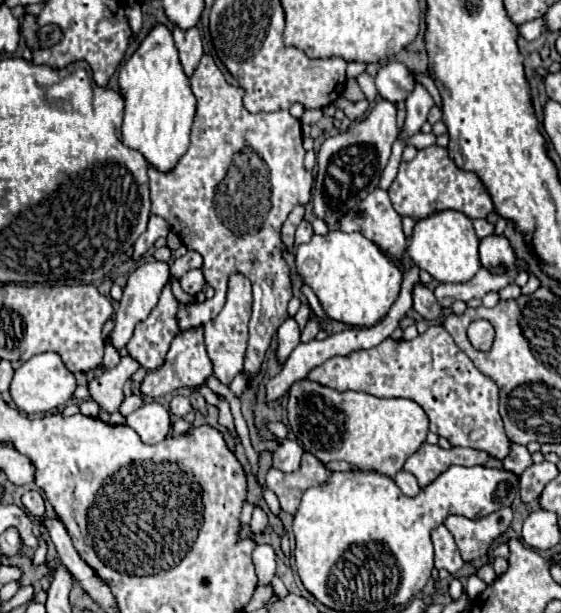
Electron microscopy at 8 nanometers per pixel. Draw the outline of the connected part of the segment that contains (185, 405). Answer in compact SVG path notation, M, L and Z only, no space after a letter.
M184 395L172 397L172 401L170 401L170 411L172 411L174 415L178 415L178 417L184 417L184 415L190 411L190 399L184 397Z

